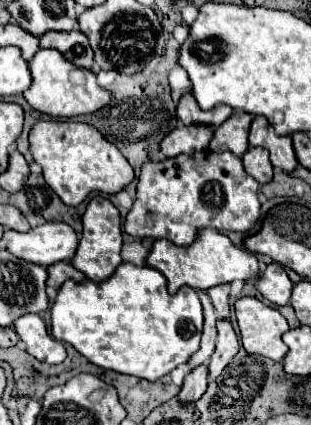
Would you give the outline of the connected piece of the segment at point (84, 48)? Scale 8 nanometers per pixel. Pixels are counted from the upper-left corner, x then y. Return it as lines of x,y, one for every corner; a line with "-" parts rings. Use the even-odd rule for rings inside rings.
71,30
71,32
45,32
41,38
41,48
55,48
63,52
67,60
81,68
91,68
93,66
93,50
89,46
87,36
81,30

